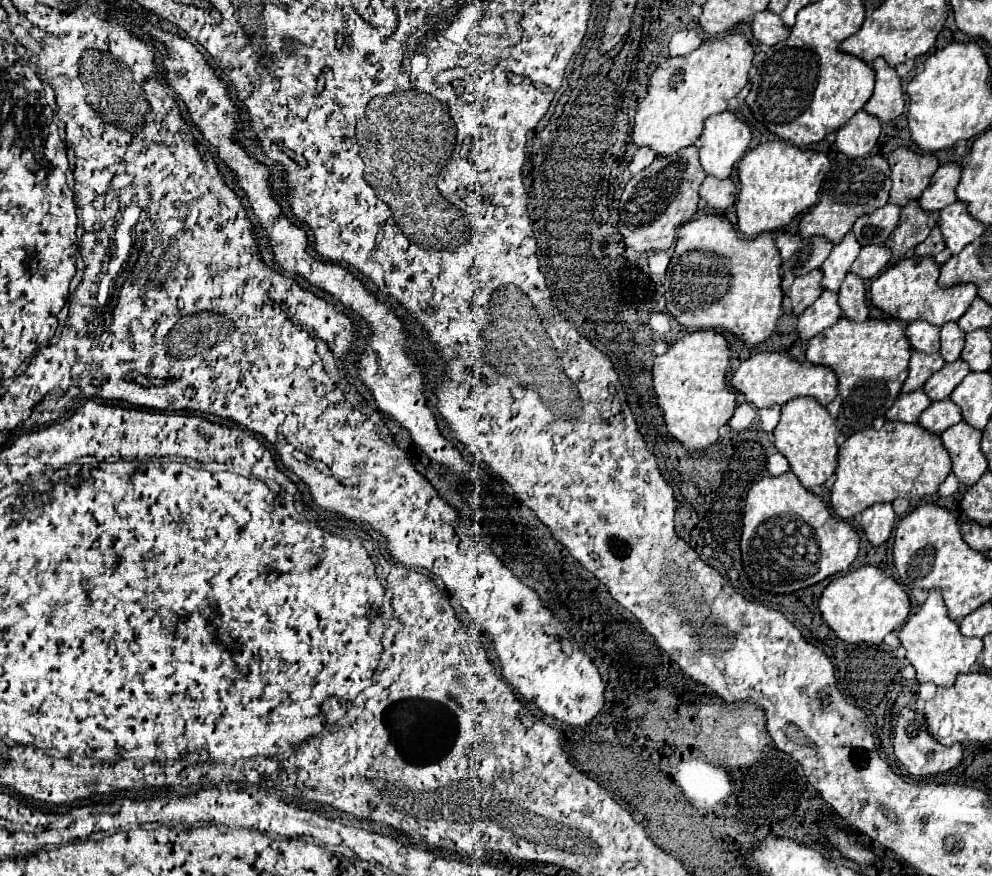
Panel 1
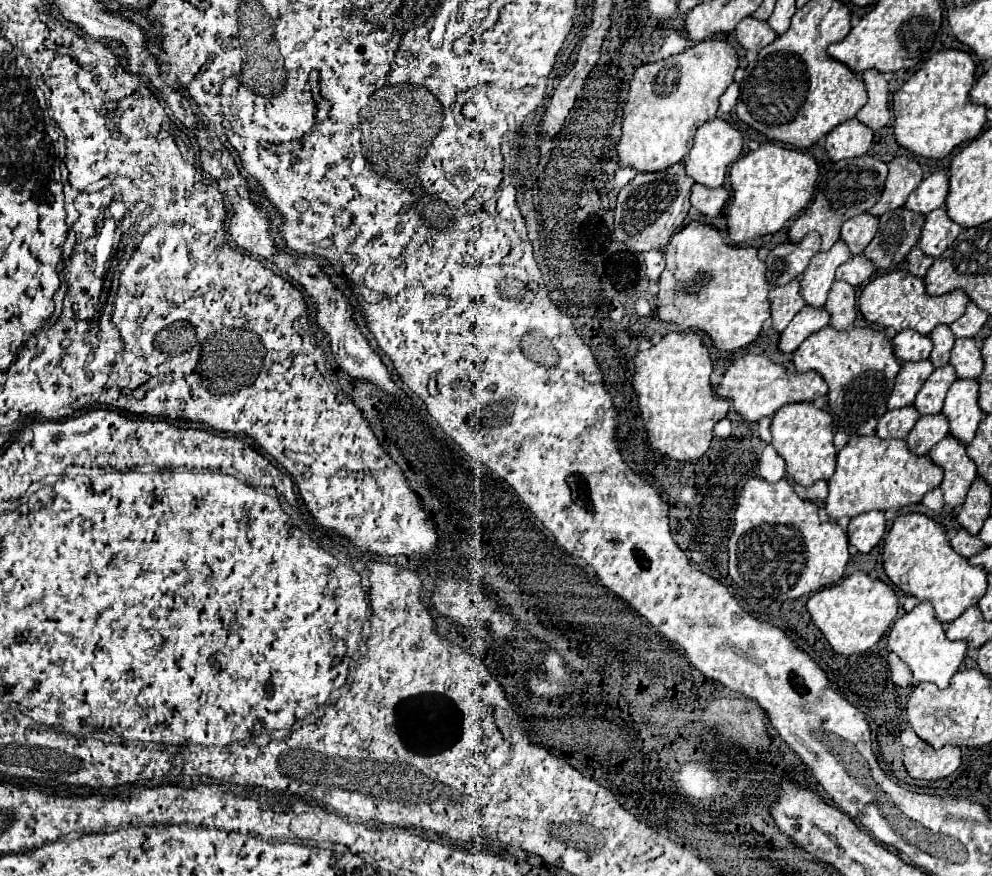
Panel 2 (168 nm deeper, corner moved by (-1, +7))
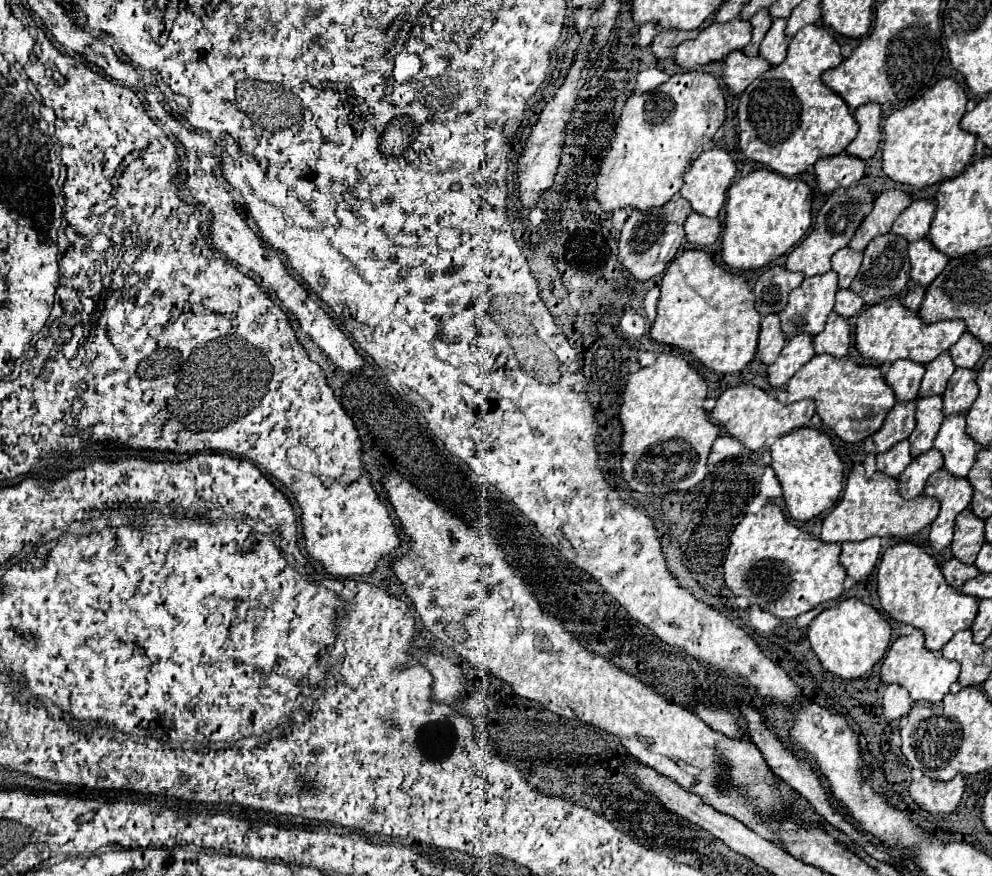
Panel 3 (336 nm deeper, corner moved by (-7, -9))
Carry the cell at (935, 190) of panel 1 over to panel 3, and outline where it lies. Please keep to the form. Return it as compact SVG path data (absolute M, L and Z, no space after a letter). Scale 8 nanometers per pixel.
M915 200L905 212L901 212L891 232L905 236L909 242L925 238L933 222L933 212L935 212L933 200Z

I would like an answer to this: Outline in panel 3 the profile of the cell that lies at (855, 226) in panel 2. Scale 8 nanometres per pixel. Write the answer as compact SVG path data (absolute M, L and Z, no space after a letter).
M849 246L841 248L833 256L831 268L839 274L839 286L841 288L849 288L849 284L853 282L853 278L857 276L857 272L861 268L861 260L863 260L863 250L853 252Z

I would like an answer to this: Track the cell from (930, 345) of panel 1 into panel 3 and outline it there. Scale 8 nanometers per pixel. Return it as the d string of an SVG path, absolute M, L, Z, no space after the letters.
M897 360L889 366L885 380L893 388L897 400L913 400L917 398L923 374L925 364L913 364L913 360Z

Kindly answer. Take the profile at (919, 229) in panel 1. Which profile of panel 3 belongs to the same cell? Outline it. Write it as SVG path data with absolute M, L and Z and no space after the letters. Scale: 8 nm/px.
M891 232L871 240L869 246L865 248L865 258L863 258L861 270L859 270L857 278L853 280L853 284L849 288L855 294L859 294L865 300L865 304L877 304L885 298L899 296L905 290L907 282L909 282L907 246L909 246L909 242L903 236L893 236Z

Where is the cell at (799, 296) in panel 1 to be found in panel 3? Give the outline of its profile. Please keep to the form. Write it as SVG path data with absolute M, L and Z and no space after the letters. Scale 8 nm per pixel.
M779 314L763 316L763 320L761 320L761 334L759 334L761 362L773 364L777 360L777 356L781 354L785 342L787 342L787 338L781 332L781 318L779 318Z

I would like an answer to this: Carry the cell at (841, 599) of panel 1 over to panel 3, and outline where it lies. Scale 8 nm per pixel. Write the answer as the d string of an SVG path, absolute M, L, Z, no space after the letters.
M847 598L835 608L823 610L807 628L807 640L819 656L823 668L847 680L861 678L885 656L891 644L891 634L893 630L887 618L873 606L863 604L859 598Z

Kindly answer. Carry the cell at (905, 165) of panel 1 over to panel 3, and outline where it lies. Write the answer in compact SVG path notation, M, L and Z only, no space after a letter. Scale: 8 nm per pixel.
M887 190L883 192L873 206L873 212L863 220L863 224L859 226L859 230L855 232L853 240L849 242L849 246L853 250L863 250L869 240L873 240L875 236L887 234L889 228L893 226L893 222L897 220L897 216L911 204L911 196L903 190Z

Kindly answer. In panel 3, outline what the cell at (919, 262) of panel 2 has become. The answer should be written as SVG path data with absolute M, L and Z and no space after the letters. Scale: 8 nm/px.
M909 284L907 294L903 296L903 304L905 304L909 310L919 312L921 302L923 302L923 296L925 296L925 288L921 288L921 284Z

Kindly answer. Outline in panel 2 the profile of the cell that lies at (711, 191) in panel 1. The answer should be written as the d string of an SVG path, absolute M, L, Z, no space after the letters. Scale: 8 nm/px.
M693 184L693 190L691 190L691 206L699 214L709 218L715 218L721 214L721 210L727 204L727 198L729 198L729 192L723 186L707 190L703 188L703 184Z

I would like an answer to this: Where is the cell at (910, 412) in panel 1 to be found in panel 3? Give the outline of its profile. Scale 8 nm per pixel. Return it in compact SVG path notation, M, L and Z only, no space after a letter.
M901 440L895 448L889 448L887 452L877 454L877 470L897 478L905 466L911 462L911 450L909 450L909 440Z

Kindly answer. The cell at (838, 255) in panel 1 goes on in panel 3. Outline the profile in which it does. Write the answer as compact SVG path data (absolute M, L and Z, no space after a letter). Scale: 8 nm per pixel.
M829 270L821 276L805 278L799 288L789 294L789 302L781 312L781 326L787 338L799 332L819 334L825 328L825 320L833 310L837 294L837 272Z

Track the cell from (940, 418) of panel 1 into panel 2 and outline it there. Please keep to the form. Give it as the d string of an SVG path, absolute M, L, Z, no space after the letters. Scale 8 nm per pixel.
M943 414L935 416L923 416L917 420L913 430L907 436L907 446L913 454L925 456L933 444L943 440L947 436L947 420L943 420Z

